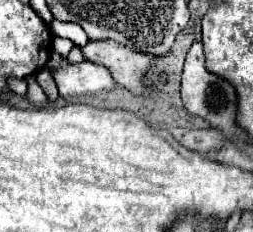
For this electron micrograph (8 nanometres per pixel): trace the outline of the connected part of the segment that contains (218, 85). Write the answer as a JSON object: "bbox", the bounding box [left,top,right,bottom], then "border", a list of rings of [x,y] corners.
{"bbox":[181,39,237,139],"border":[[[197,39],[193,47],[187,53],[185,59],[185,69],[183,69],[183,81],[181,81],[181,97],[185,103],[185,109],[189,113],[195,113],[197,117],[205,119],[213,129],[219,129],[225,139],[231,139],[237,131],[237,93],[229,81],[221,79],[215,73],[209,73],[205,67],[205,57],[203,57],[203,45]]]}

